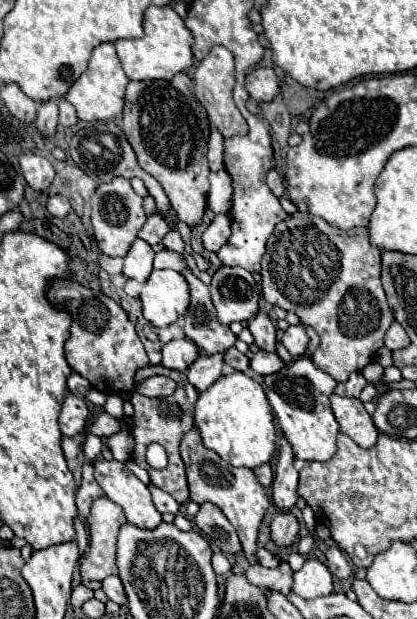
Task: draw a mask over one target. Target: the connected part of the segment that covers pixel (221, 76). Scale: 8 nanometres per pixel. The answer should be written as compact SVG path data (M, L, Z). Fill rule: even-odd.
M213 47L211 53L197 65L195 69L195 95L201 101L201 105L205 107L211 125L227 139L233 135L247 135L249 127L243 119L243 115L239 113L239 109L233 103L233 85L235 85L235 61L233 61L233 53L225 47Z

